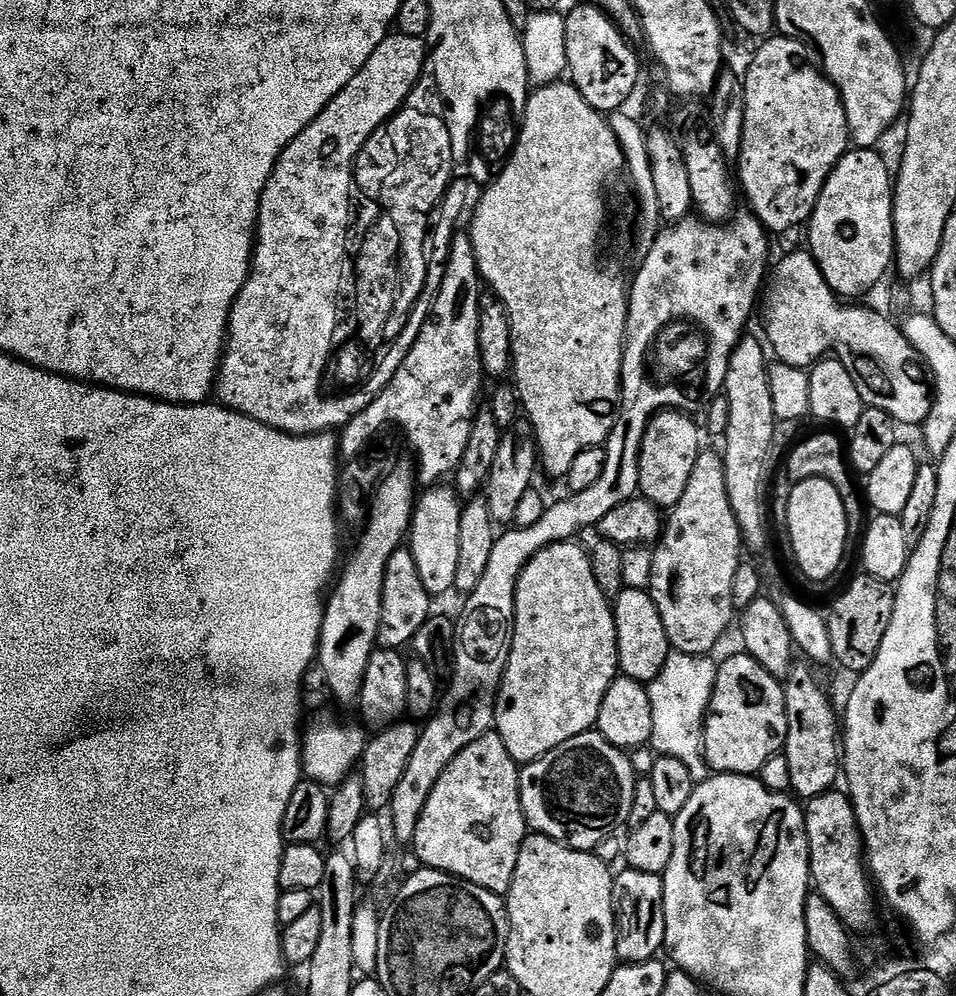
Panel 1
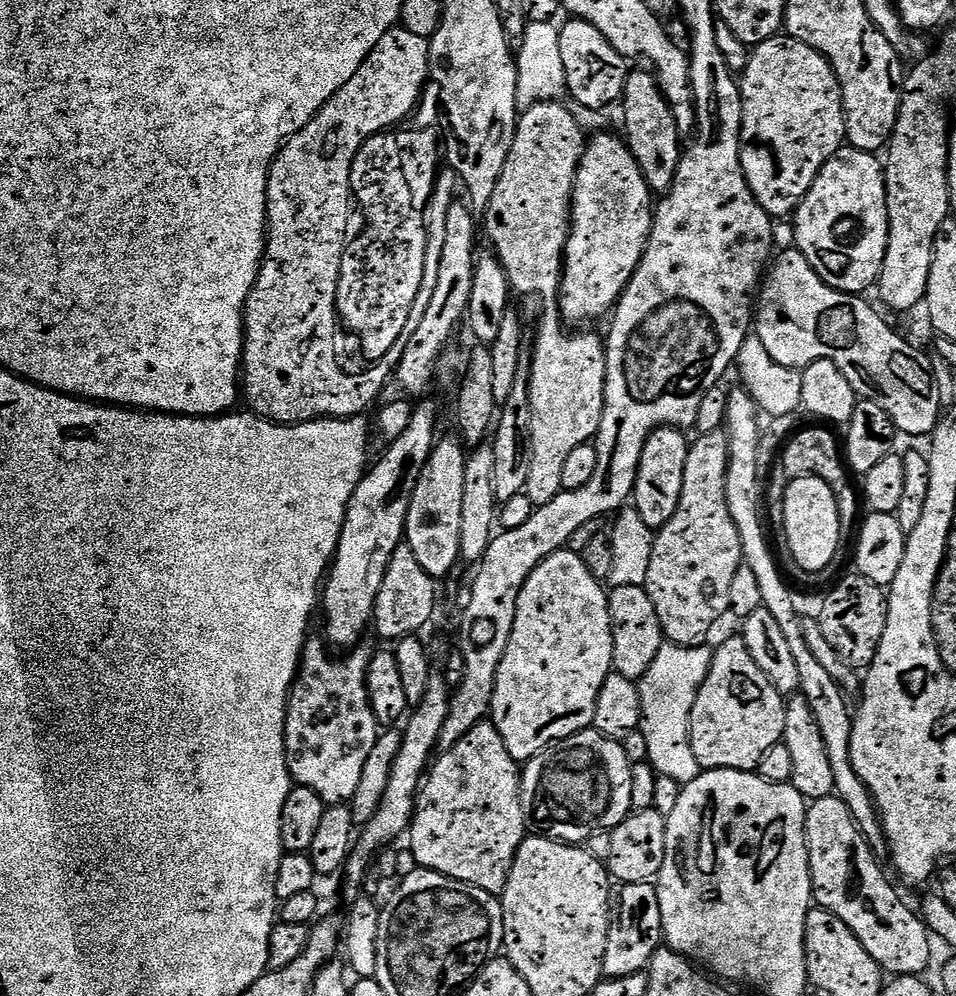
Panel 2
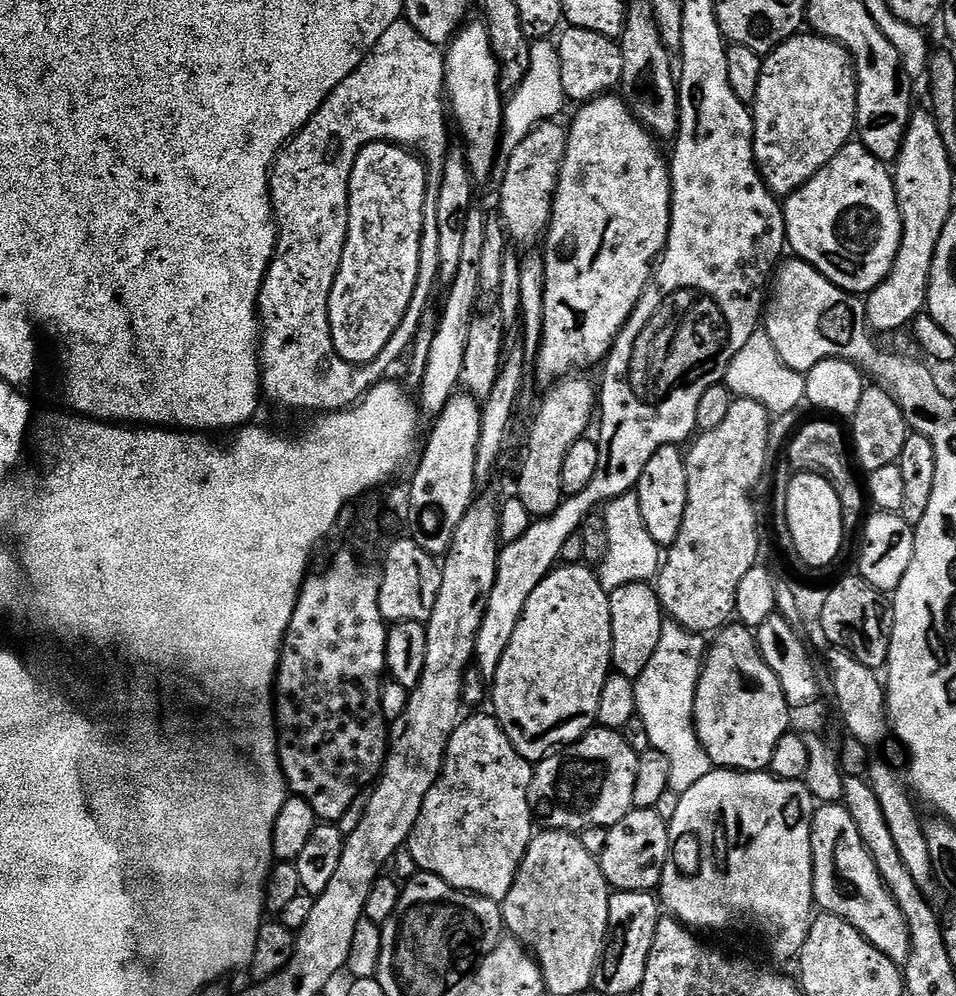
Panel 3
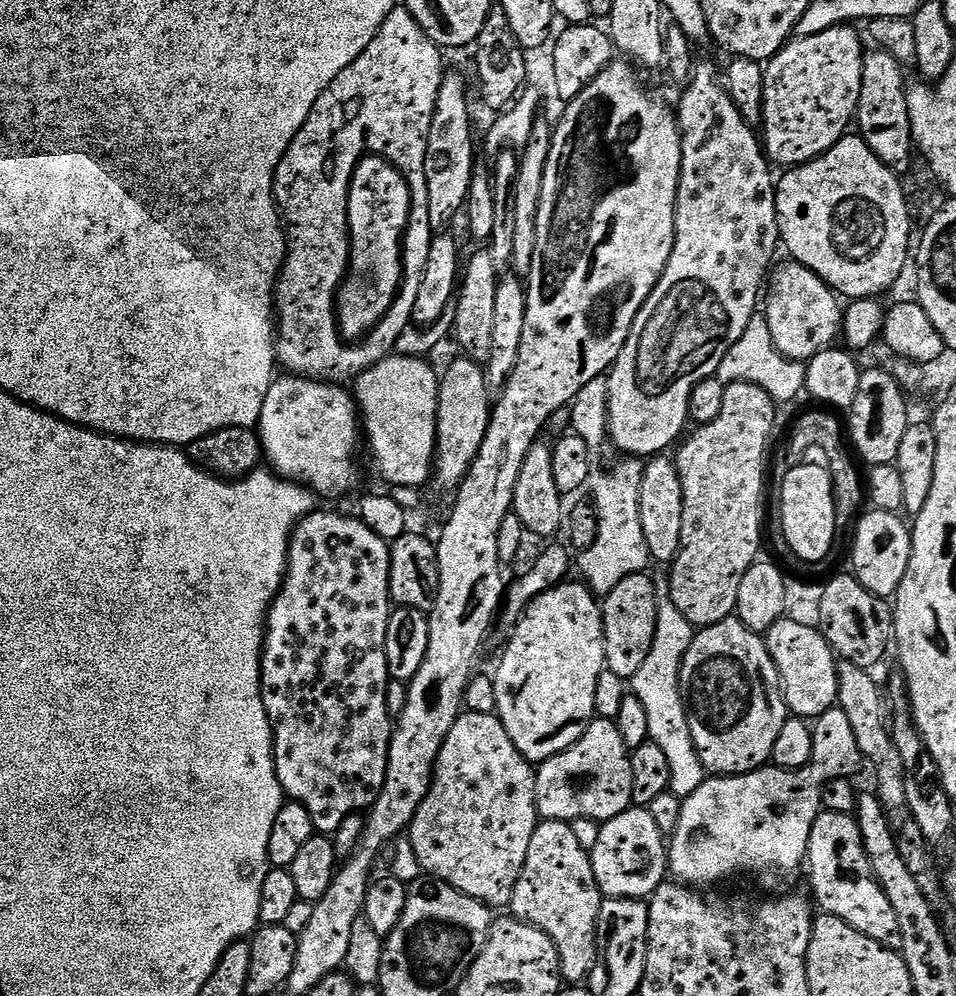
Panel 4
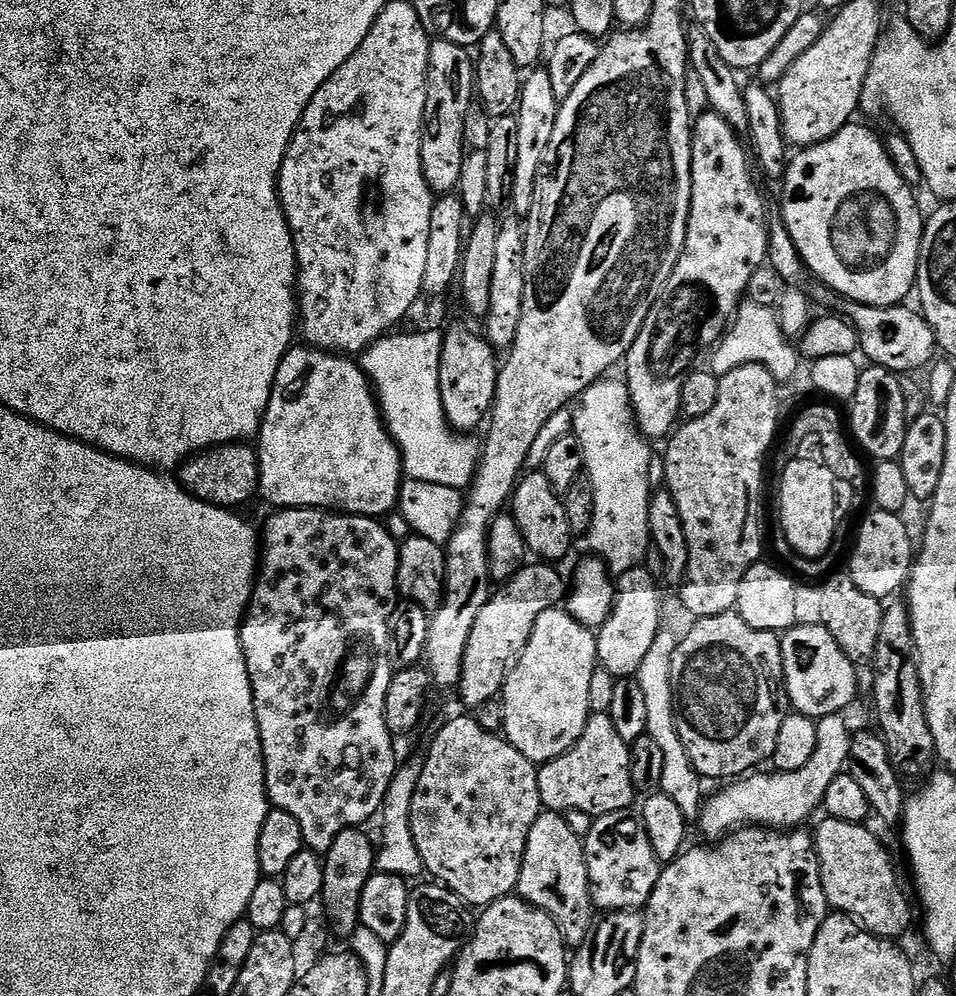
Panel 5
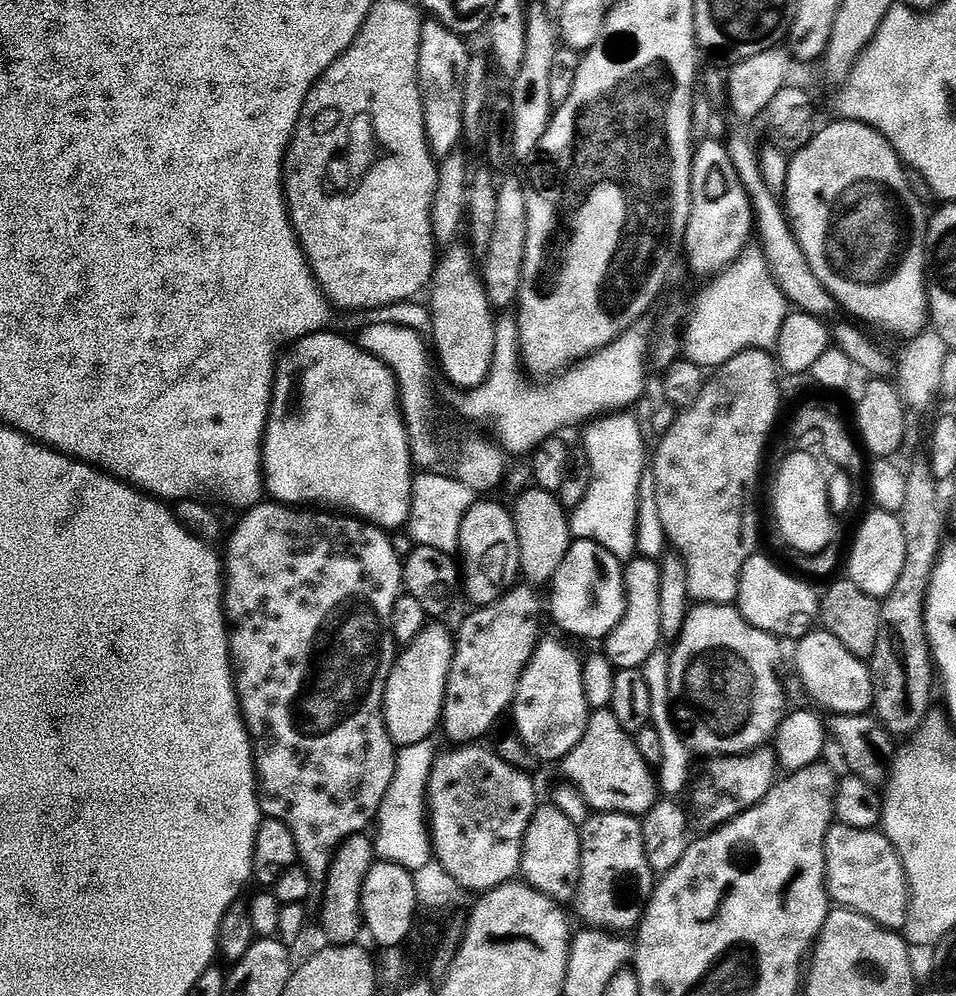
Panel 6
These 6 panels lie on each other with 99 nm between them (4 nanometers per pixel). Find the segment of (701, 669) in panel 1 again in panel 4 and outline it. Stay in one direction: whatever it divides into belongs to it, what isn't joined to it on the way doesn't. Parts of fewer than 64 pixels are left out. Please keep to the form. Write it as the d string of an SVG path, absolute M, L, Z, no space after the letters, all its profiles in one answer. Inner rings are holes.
M664 570L655 573L652 576L654 590L656 591L656 629L654 630L654 642L650 646L650 654L646 654L646 662L642 662L638 674L630 681L630 692L642 702L642 707L646 710L646 721L649 723L648 739L653 740L655 744L666 754L666 759L670 761L670 791L678 797L686 797L694 794L698 786L702 786L706 779L706 773L702 762L698 758L698 750L694 746L694 738L690 738L690 726L688 725L688 715L684 709L684 696L680 693L680 671L682 662L686 658L686 652L690 650L692 639L696 637L697 629L674 606L670 598L670 582L668 581L669 573Z

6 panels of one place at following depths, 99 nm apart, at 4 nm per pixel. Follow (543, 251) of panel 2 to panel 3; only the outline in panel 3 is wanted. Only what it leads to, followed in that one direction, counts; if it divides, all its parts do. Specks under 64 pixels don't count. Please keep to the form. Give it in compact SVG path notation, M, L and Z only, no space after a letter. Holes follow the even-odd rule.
M549 122L537 126L529 136L522 138L522 142L518 142L514 151L507 153L508 164L503 165L504 178L498 184L498 188L500 188L498 215L504 222L505 232L513 241L517 240L520 244L532 244L537 239L537 243L547 233L548 223L552 217L552 200L556 197L556 187L567 145L568 133L565 125L560 125L560 122ZM580 374L557 379L547 389L544 401L532 420L532 429L528 432L528 449L524 452L524 461L520 464L520 477L516 480L515 495L530 510L534 518L549 516L558 510L566 497L562 490L562 461L566 450L574 442L585 439L588 423L593 423L598 408L598 392L588 380Z

